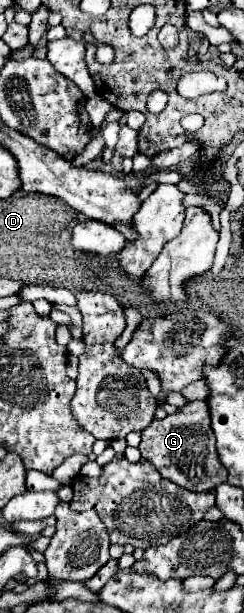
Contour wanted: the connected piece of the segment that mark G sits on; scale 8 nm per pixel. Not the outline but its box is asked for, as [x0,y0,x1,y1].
[141,402,227,492]

